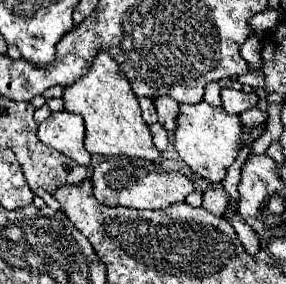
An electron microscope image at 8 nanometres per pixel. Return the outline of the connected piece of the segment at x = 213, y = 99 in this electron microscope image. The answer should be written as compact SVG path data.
M212 83L212 85L206 85L206 93L204 93L204 101L212 107L220 107L220 85L218 83Z

